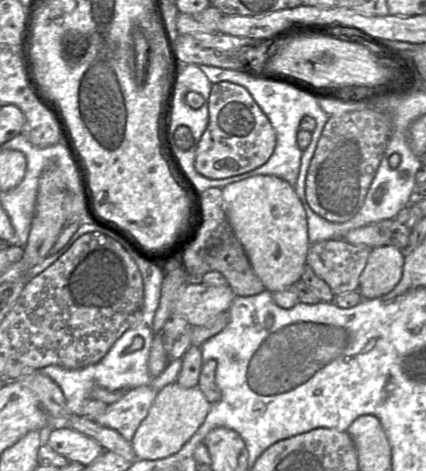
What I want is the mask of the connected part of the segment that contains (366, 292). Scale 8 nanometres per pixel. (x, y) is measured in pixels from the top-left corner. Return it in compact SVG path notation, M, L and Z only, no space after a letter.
M395 246L372 248L359 279L358 292L363 300L386 295L399 283L405 252Z

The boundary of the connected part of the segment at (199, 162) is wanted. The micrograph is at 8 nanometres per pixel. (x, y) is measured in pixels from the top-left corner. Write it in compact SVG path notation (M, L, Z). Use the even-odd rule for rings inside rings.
M227 81L212 84L208 110L208 125L195 155L197 172L209 179L224 179L250 172L269 160L276 146L276 133L244 87Z

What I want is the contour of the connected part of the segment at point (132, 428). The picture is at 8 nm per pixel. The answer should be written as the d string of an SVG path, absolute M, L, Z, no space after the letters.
M147 385L134 388L120 400L109 404L106 411L94 421L101 426L116 430L131 442L157 394L155 389Z

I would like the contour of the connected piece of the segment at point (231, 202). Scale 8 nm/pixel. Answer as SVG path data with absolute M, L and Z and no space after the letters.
M257 175L225 186L222 198L232 230L265 290L283 291L301 280L310 242L306 213L294 186L276 176Z

